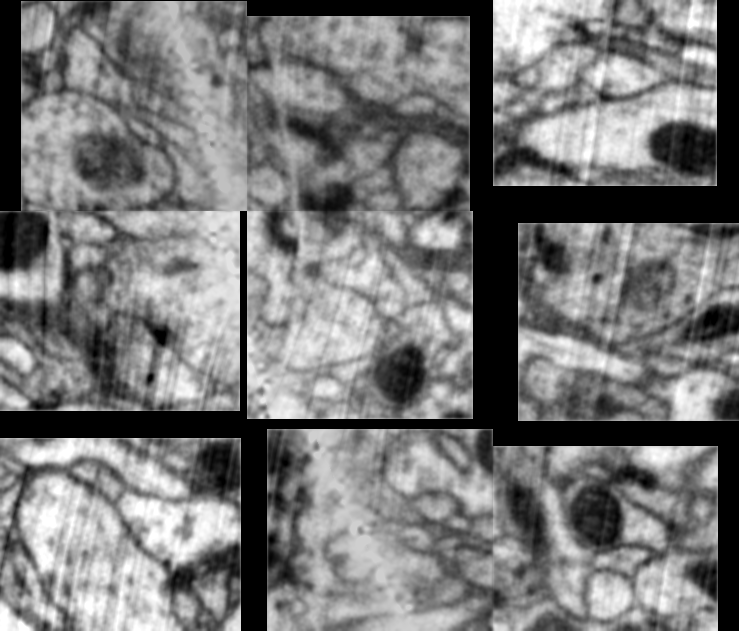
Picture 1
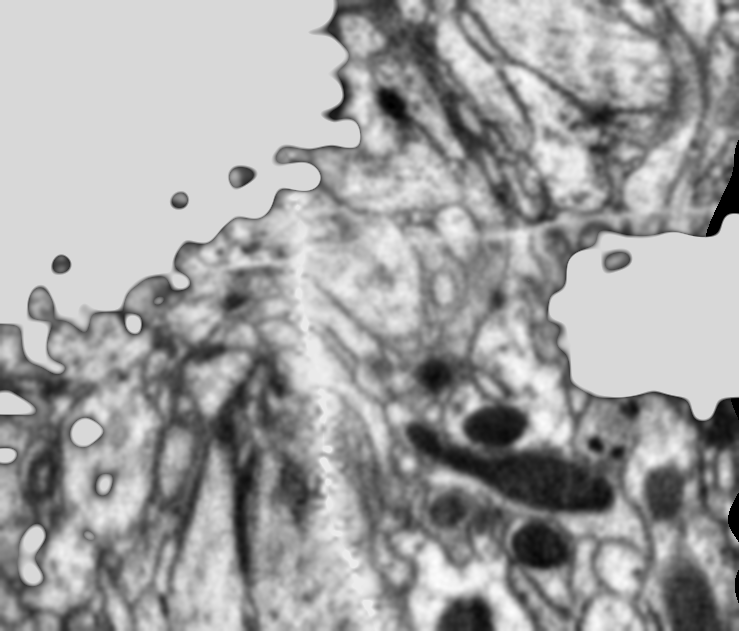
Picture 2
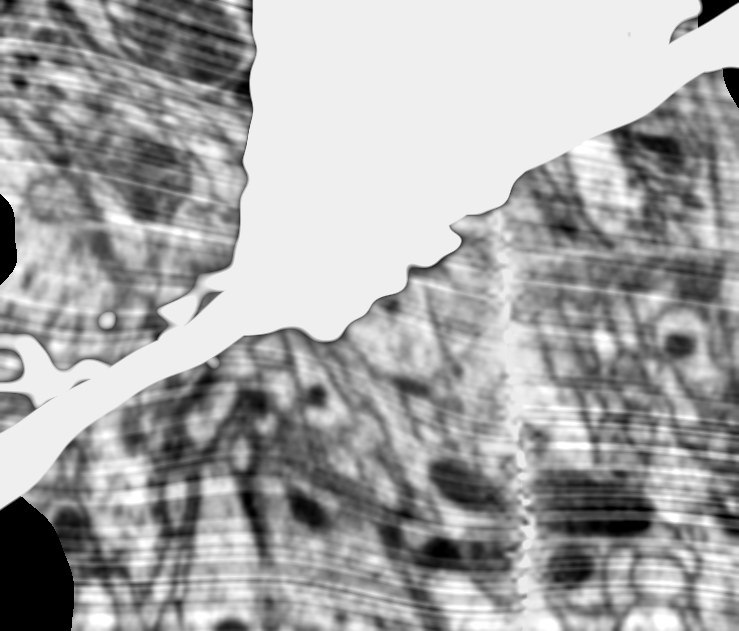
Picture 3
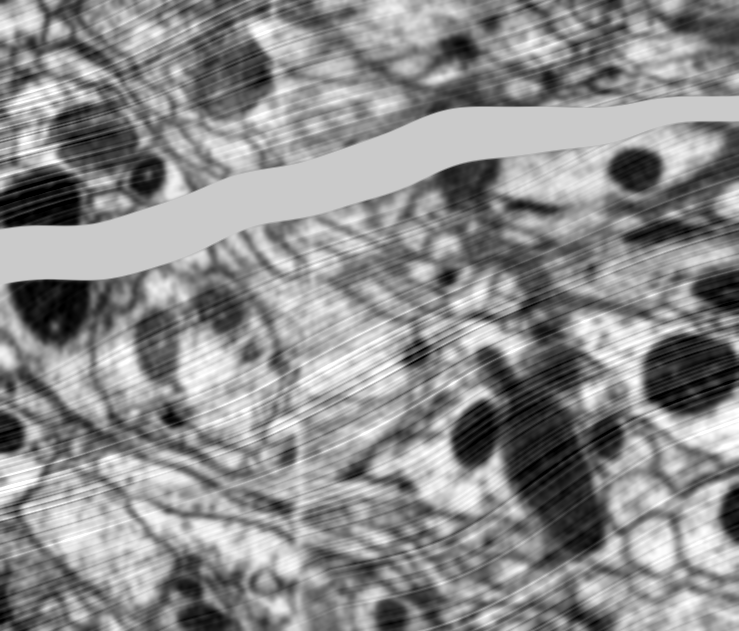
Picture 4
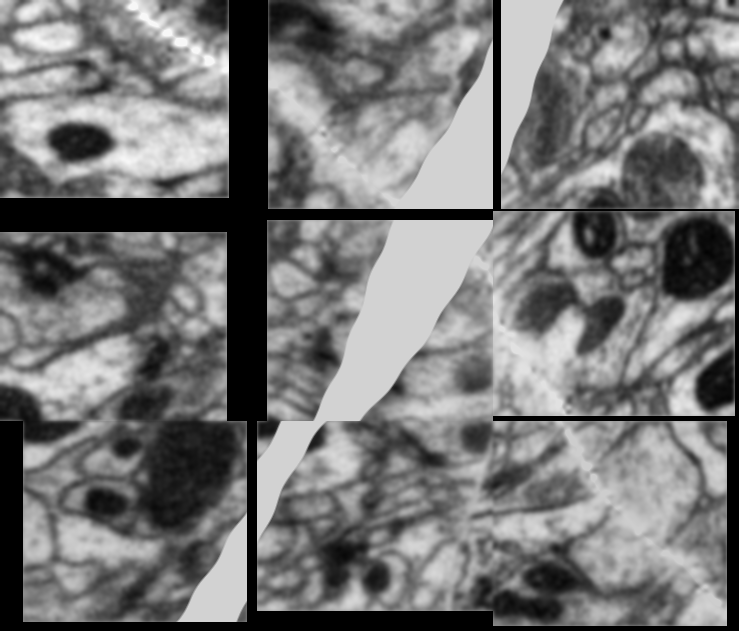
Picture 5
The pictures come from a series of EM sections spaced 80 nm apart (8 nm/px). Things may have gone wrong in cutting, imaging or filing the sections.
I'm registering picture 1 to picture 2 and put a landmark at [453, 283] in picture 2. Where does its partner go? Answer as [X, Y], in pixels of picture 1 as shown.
[318, 397]

